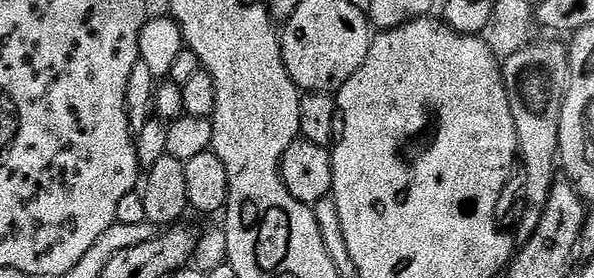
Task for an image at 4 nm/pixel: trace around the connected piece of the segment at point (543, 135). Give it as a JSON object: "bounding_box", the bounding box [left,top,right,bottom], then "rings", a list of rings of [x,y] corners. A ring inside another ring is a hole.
{"bounding_box":[503,40,569,243],"rings":[[[534,40],[503,62],[503,76],[517,128],[519,161],[525,164],[525,201],[529,209],[522,211],[521,222],[515,232],[516,240],[524,243],[535,235],[535,227],[539,227],[541,213],[559,173],[559,119],[569,86],[569,50],[557,41]]]}

